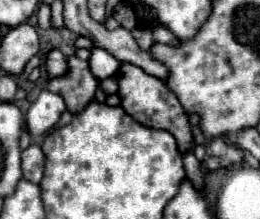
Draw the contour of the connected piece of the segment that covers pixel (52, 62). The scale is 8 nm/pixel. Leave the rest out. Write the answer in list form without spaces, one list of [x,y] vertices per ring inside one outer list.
[[[54,48],[54,50],[46,52],[46,70],[52,78],[66,74],[66,58],[62,56],[60,50]]]

